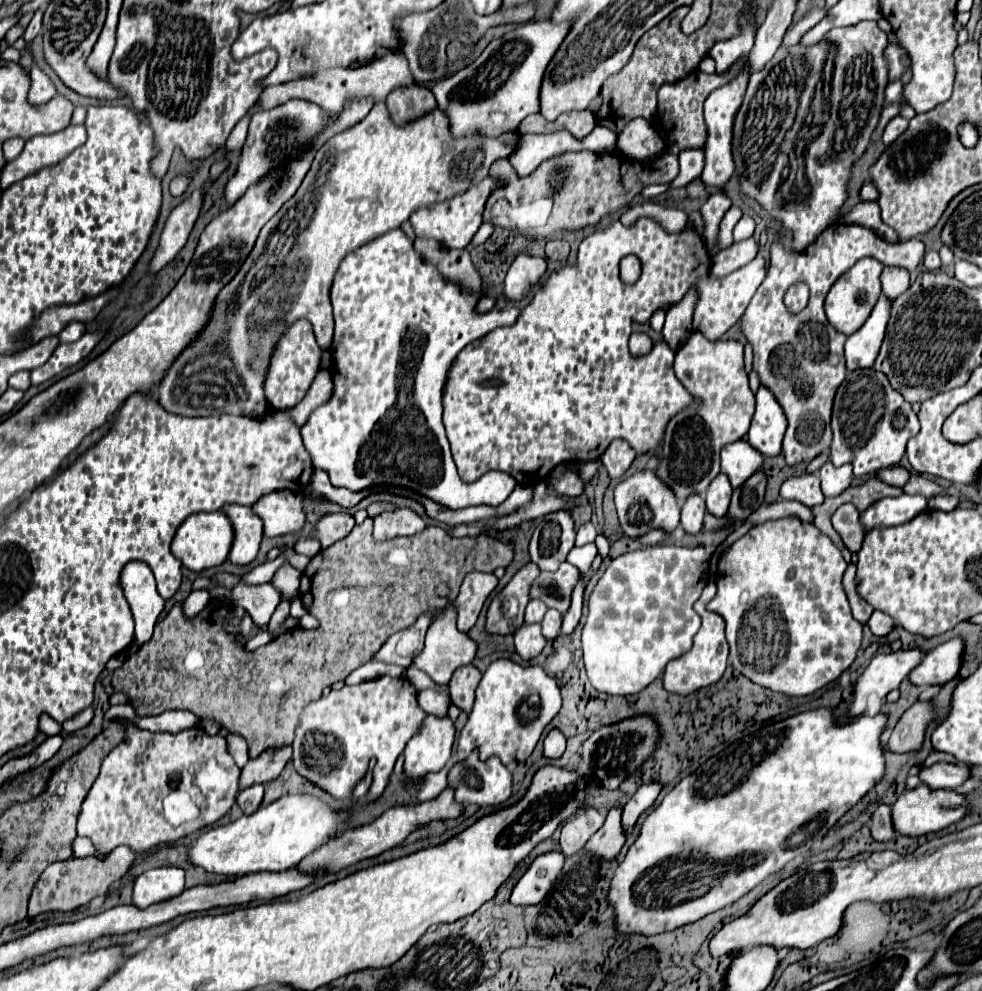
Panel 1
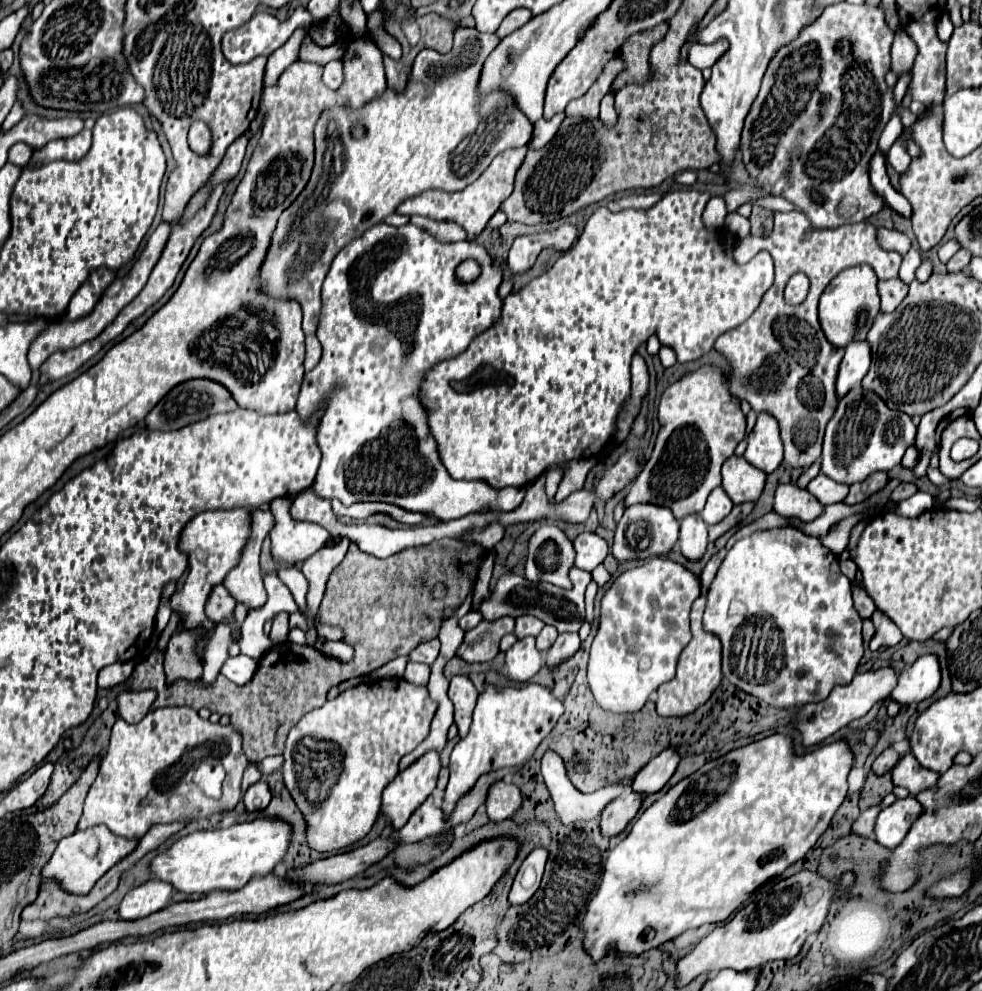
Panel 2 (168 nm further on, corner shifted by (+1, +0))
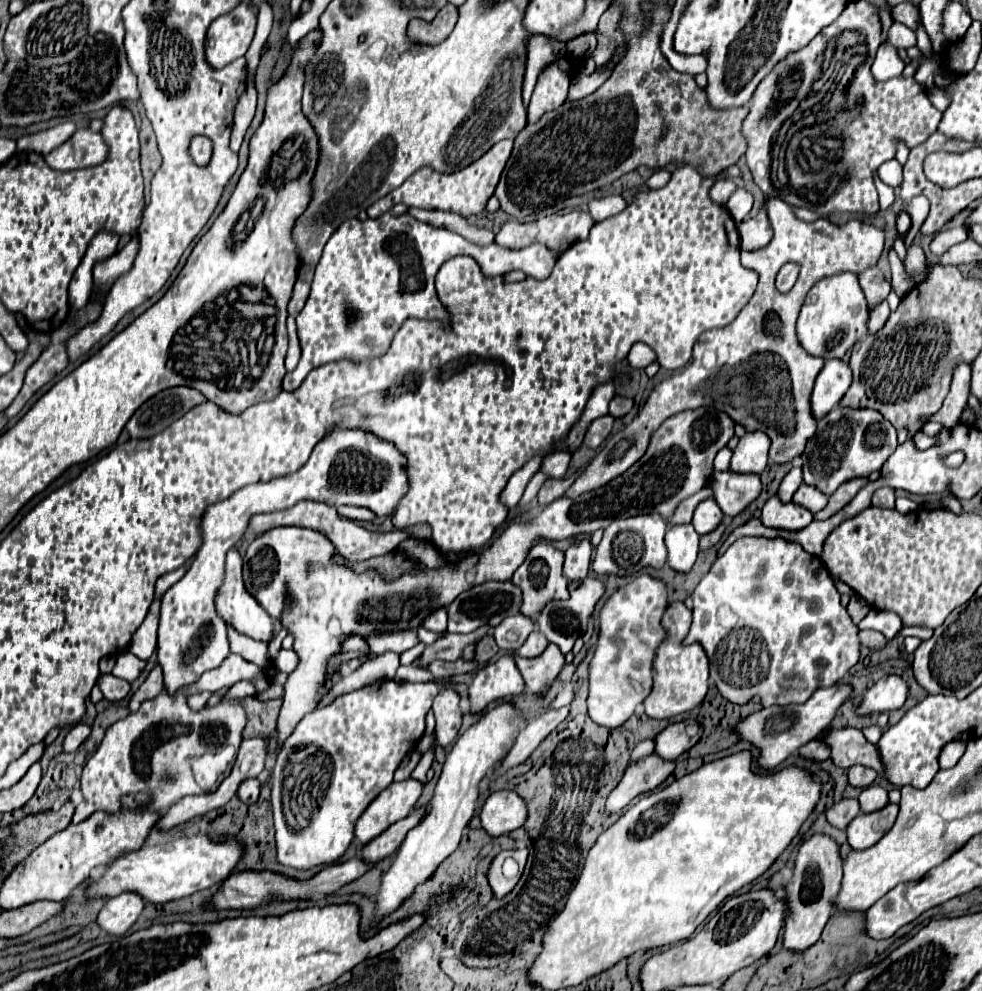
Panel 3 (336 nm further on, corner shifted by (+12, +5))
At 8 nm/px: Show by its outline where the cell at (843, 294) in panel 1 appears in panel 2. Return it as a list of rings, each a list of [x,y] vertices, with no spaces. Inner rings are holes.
[[[851,266],[839,272],[829,286],[825,288],[821,302],[819,302],[819,320],[827,340],[837,346],[845,348],[851,340],[865,340],[875,316],[879,312],[879,294],[877,294],[877,274],[871,266]]]

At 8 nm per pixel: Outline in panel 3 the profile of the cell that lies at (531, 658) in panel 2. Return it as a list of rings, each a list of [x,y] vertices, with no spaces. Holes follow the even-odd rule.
[[[504,653],[478,671],[468,689],[470,713],[482,713],[486,705],[498,699],[510,699],[524,693],[524,681],[514,663],[514,653]]]

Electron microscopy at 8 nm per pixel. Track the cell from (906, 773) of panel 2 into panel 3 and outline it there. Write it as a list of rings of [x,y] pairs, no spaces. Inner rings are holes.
[[[828,729],[822,741],[830,747],[830,759],[836,767],[848,769],[852,765],[872,767],[878,775],[882,773],[882,761],[876,753],[876,745],[868,743],[858,729]]]

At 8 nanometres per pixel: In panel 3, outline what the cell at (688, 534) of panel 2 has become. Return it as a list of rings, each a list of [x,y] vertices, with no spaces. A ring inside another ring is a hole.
[[[674,525],[666,533],[668,565],[678,573],[688,573],[698,555],[698,533],[692,525]]]

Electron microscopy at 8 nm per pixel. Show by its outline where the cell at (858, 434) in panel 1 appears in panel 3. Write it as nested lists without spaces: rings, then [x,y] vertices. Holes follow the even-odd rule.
[[[836,405],[818,421],[818,429],[808,439],[808,445],[802,453],[804,483],[820,489],[824,495],[832,495],[842,483],[856,477],[868,477],[870,473],[882,469],[896,445],[896,429],[878,411],[846,409]]]

